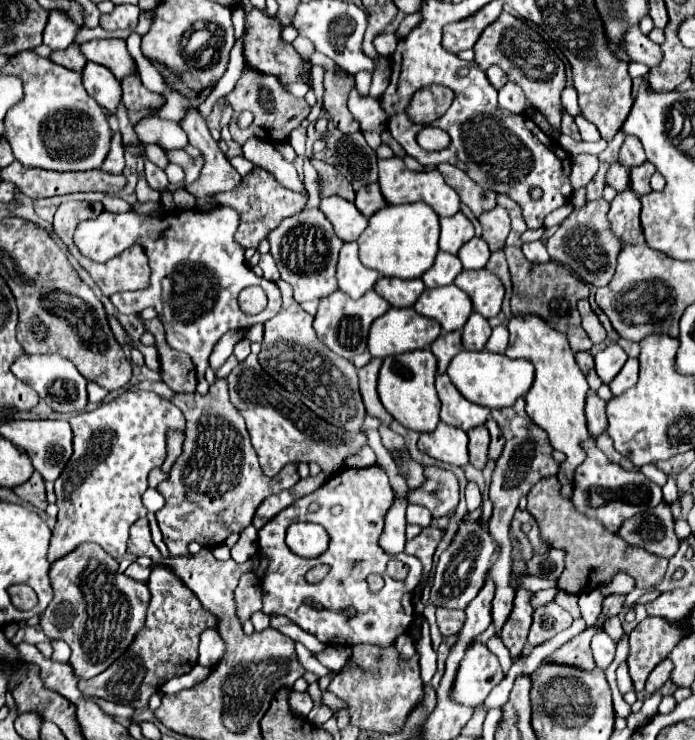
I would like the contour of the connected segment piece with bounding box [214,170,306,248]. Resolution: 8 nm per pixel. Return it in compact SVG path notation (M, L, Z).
M256 170L254 174L242 178L242 184L230 192L220 192L214 196L216 204L220 206L232 206L240 214L240 226L234 234L236 242L242 248L258 248L258 244L268 238L268 234L288 216L300 212L306 206L306 196L300 192L292 192L276 182L272 174L266 170Z

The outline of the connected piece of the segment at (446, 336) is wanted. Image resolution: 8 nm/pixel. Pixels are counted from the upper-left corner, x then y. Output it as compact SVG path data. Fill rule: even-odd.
M444 332L432 342L430 350L438 358L438 374L444 374L444 370L450 364L450 360L462 350L460 336L462 336L460 332Z

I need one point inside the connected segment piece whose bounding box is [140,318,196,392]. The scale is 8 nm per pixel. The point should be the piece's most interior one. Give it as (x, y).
(176, 369)

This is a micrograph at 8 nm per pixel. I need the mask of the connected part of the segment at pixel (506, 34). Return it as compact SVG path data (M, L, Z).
M502 12L498 20L494 20L488 28L484 28L482 36L474 44L474 52L476 52L474 60L482 70L486 70L490 64L498 64L506 72L508 80L522 88L528 102L546 116L546 120L556 132L552 138L558 140L562 110L564 110L560 104L560 92L566 86L566 70L560 56L556 52L552 54L552 48L540 38L540 34L514 14Z

